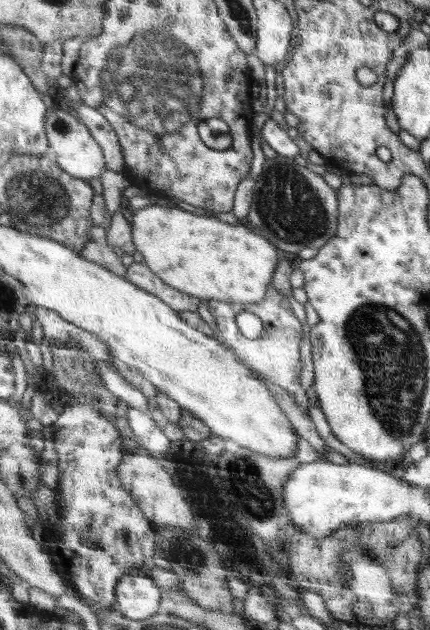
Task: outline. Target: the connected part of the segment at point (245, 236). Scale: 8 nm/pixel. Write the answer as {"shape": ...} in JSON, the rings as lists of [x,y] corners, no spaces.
{"shape":[[[152,204],[134,210],[132,243],[145,263],[168,285],[199,297],[255,304],[267,295],[267,287],[280,263],[281,251],[248,224],[228,224],[214,217],[202,217],[178,206]]]}

